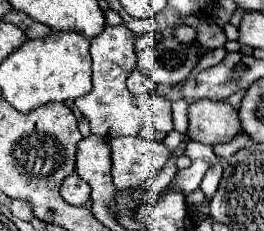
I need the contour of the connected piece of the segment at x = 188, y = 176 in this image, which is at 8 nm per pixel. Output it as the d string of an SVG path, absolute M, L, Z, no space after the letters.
M204 160L192 162L190 168L178 172L178 182L176 182L176 186L178 186L184 194L190 194L192 190L196 190L196 188L200 186L206 170L208 170L208 164L204 164Z

